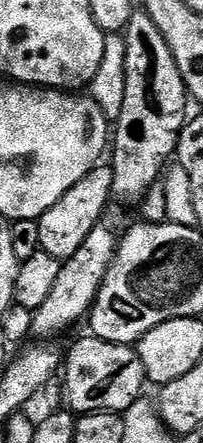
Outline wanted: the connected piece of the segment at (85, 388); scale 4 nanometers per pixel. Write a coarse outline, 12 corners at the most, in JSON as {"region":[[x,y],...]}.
{"region":[[81,339],[63,359],[73,413],[123,413],[147,387],[128,343]]}

